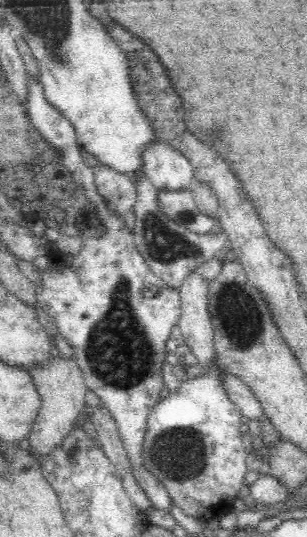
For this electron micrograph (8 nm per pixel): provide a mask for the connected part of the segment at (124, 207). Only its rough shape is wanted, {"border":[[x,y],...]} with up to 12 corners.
{"border":[[101,163],[97,192],[121,217],[137,205],[133,180]]}

